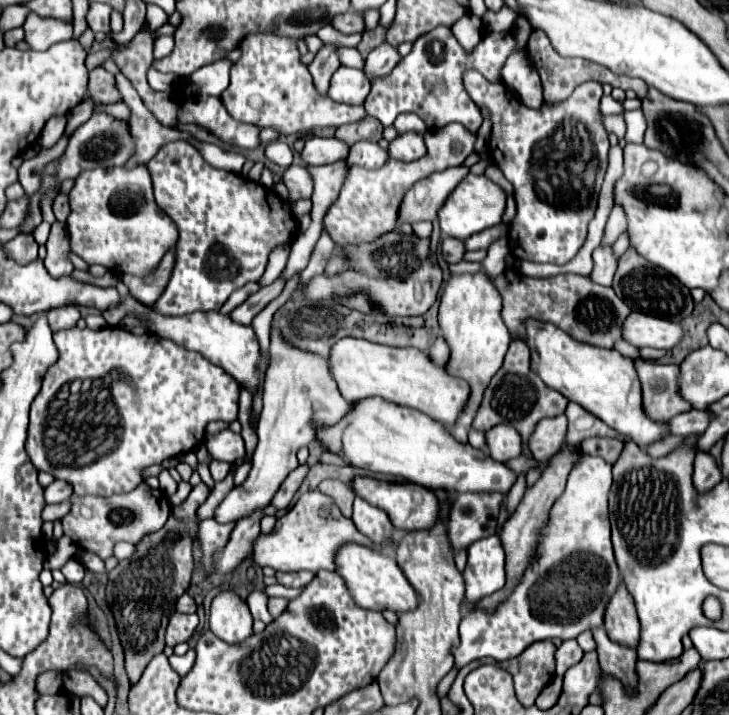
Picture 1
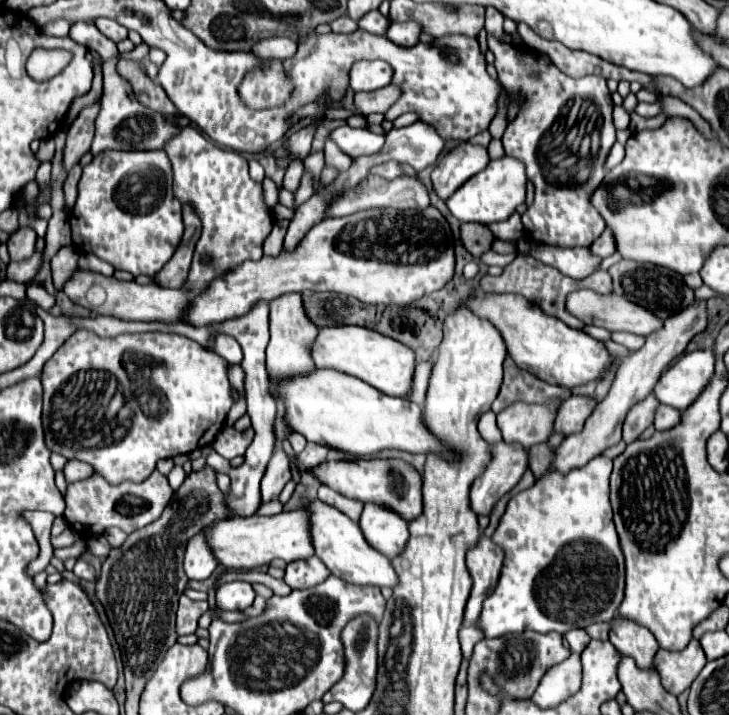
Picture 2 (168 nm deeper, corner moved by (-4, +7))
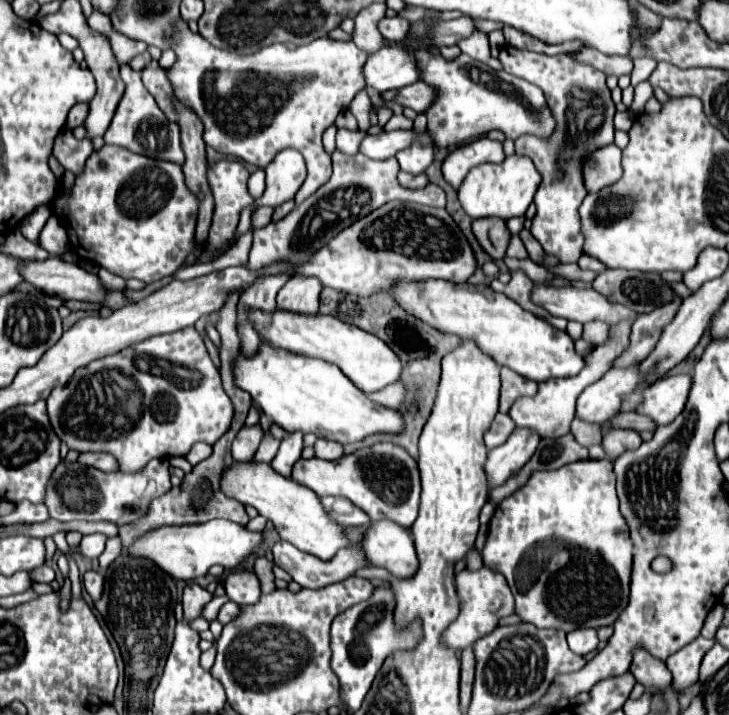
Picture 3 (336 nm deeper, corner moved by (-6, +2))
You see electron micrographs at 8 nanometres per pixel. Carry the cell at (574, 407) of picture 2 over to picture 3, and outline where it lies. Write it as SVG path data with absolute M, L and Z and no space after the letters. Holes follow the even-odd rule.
M612 368L598 382L590 384L578 398L576 418L584 422L604 424L620 408L620 398L634 392L638 382L638 368Z

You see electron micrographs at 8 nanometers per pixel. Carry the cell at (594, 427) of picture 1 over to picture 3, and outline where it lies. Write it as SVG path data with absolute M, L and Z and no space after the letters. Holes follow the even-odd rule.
M678 298L672 304L666 304L666 306L660 306L660 308L652 310L650 314L642 314L632 324L628 348L612 362L612 368L628 368L628 366L640 364L654 350L662 328L674 318L680 302L682 300Z

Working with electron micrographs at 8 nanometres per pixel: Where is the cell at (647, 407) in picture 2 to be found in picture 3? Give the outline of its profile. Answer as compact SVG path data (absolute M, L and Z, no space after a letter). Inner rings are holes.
M612 430L612 432L608 432L608 436L602 442L604 450L612 458L620 456L626 450L636 450L640 444L642 444L642 440L636 430Z

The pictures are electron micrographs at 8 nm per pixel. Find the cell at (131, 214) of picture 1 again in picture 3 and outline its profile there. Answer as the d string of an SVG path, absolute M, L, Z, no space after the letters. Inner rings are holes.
M102 146L86 160L84 172L76 178L70 196L54 200L54 208L66 206L66 230L70 236L70 250L76 256L96 262L112 274L128 280L138 278L146 284L172 276L194 248L194 228L198 202L184 184L184 174L178 164L134 154L126 148Z

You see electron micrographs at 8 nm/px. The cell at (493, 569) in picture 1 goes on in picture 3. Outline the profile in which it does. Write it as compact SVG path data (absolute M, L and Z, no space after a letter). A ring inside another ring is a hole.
M482 566L480 570L464 568L462 572L458 572L456 590L462 598L462 610L460 610L458 618L448 626L448 630L444 632L444 638L442 638L450 648L464 650L466 646L472 646L476 640L490 634L502 616L510 616L514 612L514 598L510 594L510 588L508 588L504 576L488 566Z

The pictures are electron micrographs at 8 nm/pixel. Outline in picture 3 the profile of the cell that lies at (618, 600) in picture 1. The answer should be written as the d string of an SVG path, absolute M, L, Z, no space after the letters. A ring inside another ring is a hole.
M642 644L634 646L632 650L632 664L630 672L636 676L636 680L648 690L648 688L658 688L666 690L672 684L672 674L666 668L662 660L656 660Z

